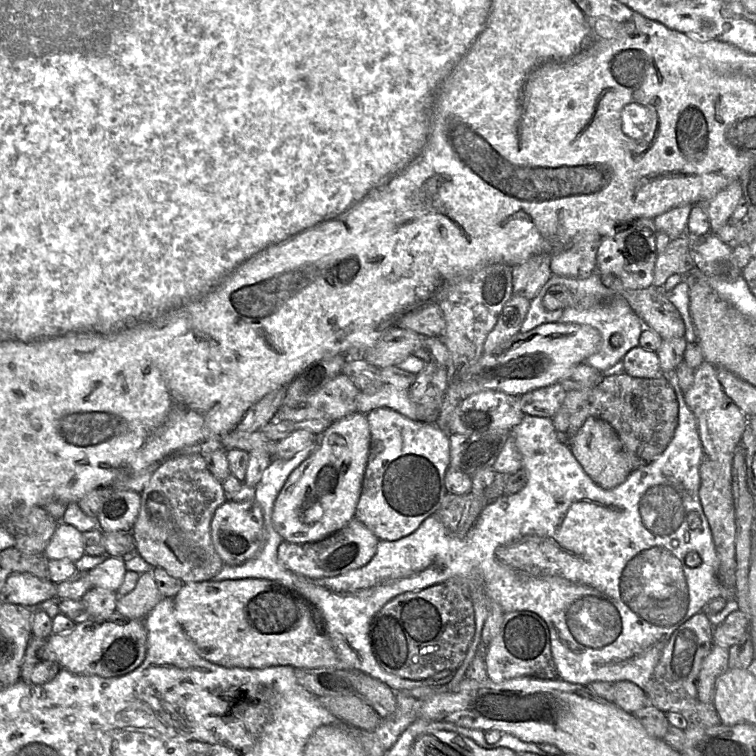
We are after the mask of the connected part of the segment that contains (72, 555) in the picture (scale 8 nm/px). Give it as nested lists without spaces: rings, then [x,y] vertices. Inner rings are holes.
[[[60,522],[43,554],[47,559],[76,562],[84,555],[82,533],[74,526]]]

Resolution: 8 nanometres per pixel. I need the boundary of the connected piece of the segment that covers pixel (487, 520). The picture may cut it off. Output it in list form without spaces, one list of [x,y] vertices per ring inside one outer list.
[[[671,371],[665,375],[679,404],[678,425],[674,436],[661,455],[651,463],[633,470],[620,485],[613,489],[598,486],[585,473],[567,441],[560,440],[559,432],[551,418],[525,415],[511,430],[522,457],[522,469],[527,477],[527,483],[522,490],[512,495],[502,495],[489,502],[462,538],[448,534],[439,518],[431,515],[416,531],[402,539],[380,540],[376,554],[365,566],[335,577],[309,578],[291,572],[279,564],[278,547],[284,540],[272,524],[275,501],[288,477],[309,457],[315,446],[305,448],[288,460],[274,458],[255,488],[243,482],[240,491],[231,500],[240,502],[249,497],[260,505],[264,519],[263,548],[254,558],[243,564],[224,564],[211,580],[267,579],[295,588],[320,611],[332,645],[345,668],[384,679],[393,674],[385,672],[379,666],[372,652],[369,627],[375,614],[386,603],[403,593],[419,591],[450,578],[464,580],[469,589],[472,574],[482,574],[486,600],[473,603],[476,628],[463,661],[469,662],[467,669],[482,640],[490,599],[497,603],[504,613],[531,611],[546,622],[558,679],[580,685],[588,685],[594,681],[630,681],[646,693],[662,649],[680,625],[702,611],[715,597],[730,601],[726,601],[720,612],[708,616],[713,627],[739,609],[734,600],[735,591],[721,585],[716,577],[719,560],[699,498],[699,468],[705,453],[697,420],[686,404],[677,373]]]

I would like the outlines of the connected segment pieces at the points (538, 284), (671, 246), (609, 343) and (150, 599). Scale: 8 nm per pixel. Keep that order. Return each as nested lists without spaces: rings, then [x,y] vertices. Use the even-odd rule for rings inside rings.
[[[540,253],[530,257],[525,262],[513,267],[513,294],[521,294],[532,301],[553,275],[551,271],[551,254]]]
[[[684,235],[670,240],[665,251],[658,255],[654,267],[654,287],[663,287],[673,274],[687,275],[694,267],[691,237]]]
[[[618,293],[610,300],[601,301],[589,308],[564,309],[559,323],[589,325],[598,330],[601,342],[598,350],[589,356],[585,363],[603,373],[615,370],[623,357],[633,348],[639,346],[639,338],[645,325],[628,302]]]
[[[145,572],[130,592],[118,597],[116,611],[130,619],[144,619],[162,598],[152,573]]]

